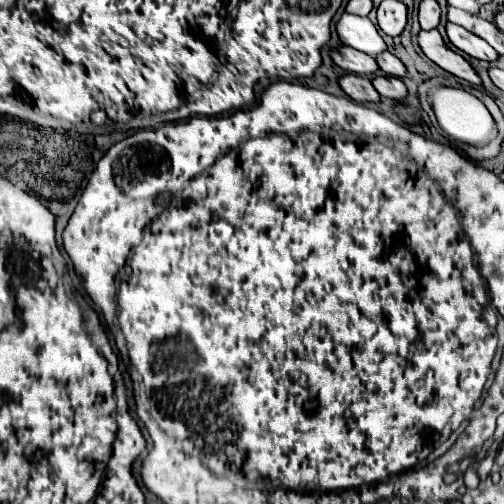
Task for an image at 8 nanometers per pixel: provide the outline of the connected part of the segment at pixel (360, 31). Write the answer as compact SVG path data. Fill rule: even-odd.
M344 12L336 24L336 32L338 32L342 44L356 48L360 52L366 52L370 56L376 56L378 52L386 50L382 36L378 34L376 26L368 18Z

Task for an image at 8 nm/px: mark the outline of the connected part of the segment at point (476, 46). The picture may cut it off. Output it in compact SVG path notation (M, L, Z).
M448 22L448 24L446 24L446 34L448 34L450 42L452 42L458 50L466 52L466 54L472 56L472 58L490 60L490 62L494 62L494 60L498 58L498 52L496 52L486 40L474 36L472 32L466 32L466 30L460 28L458 24L450 24L450 22Z

